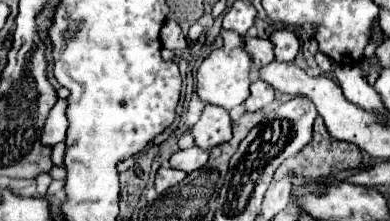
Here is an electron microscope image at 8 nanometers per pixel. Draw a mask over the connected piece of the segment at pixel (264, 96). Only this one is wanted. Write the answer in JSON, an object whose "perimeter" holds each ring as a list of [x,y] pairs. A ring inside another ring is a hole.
{"perimeter":[[[255,80],[255,82],[251,84],[251,94],[249,94],[249,98],[245,100],[243,106],[245,106],[245,110],[249,110],[249,112],[263,110],[265,106],[271,104],[273,94],[275,94],[275,90],[273,90],[267,82],[263,82],[263,80]]]}

